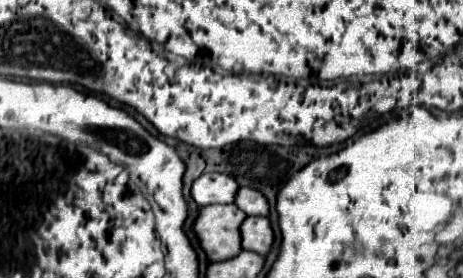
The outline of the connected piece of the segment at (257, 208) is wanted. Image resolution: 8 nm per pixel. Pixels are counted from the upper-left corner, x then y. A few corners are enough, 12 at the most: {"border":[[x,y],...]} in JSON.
{"border":[[240,187],[236,205],[246,215],[268,215],[266,197],[250,187]]}

